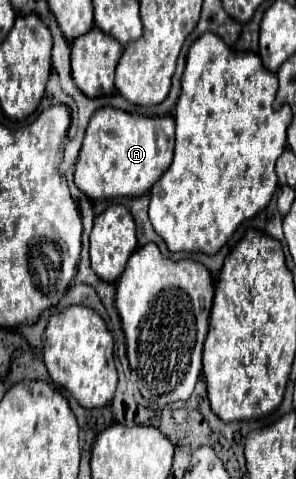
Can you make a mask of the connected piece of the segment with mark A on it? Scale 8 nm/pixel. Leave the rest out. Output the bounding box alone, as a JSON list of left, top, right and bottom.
[74,108,174,200]

